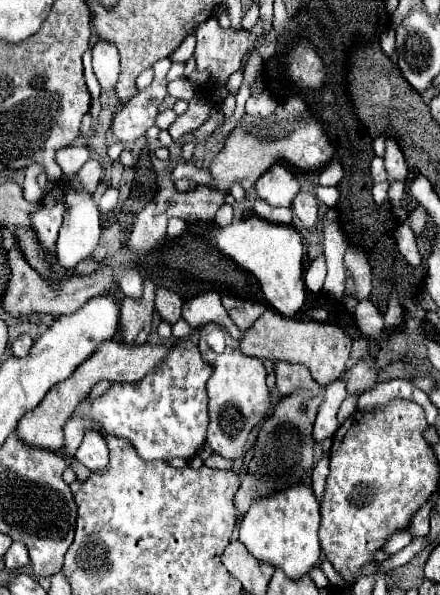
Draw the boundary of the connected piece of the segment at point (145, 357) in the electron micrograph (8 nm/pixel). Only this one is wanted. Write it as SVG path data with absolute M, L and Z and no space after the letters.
M108 341L102 343L98 351L94 351L94 355L90 355L86 359L86 363L80 363L78 369L64 379L62 383L56 383L46 397L40 401L38 407L34 407L32 411L28 411L20 421L18 421L18 435L24 443L28 445L40 445L52 451L60 451L60 447L64 445L64 433L62 427L68 421L68 417L72 415L72 411L76 409L76 405L80 403L80 399L84 395L90 393L90 389L102 381L114 381L114 383L136 383L138 379L142 379L146 373L150 373L150 369L154 369L164 357L166 357L168 347L162 345L122 345L116 341Z

